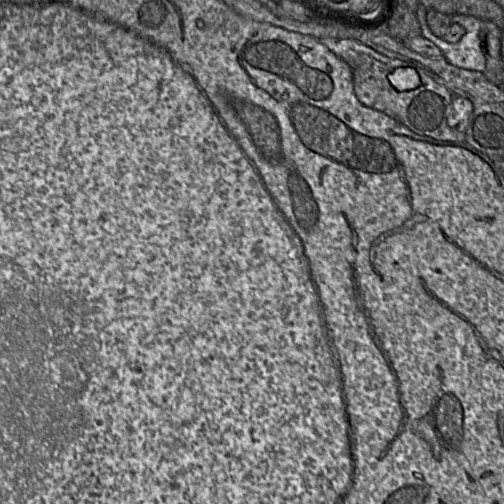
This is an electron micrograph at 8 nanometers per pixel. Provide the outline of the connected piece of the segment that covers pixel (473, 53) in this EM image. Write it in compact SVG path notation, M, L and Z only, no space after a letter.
M454 13L451 15L451 21L465 29L465 34L457 43L448 43L435 36L428 24L419 23L421 35L433 42L450 64L467 70L484 72L486 56L479 37L481 19L471 15Z

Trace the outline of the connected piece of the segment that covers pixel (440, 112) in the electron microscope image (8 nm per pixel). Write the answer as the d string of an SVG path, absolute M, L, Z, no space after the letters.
M327 37L318 41L350 66L354 93L364 106L385 113L417 134L443 141L465 141L465 133L450 128L447 123L454 95L446 86L434 81L423 69L416 68L421 80L418 88L398 91L389 83L387 76L396 68L412 67L412 63L384 56L353 39Z

